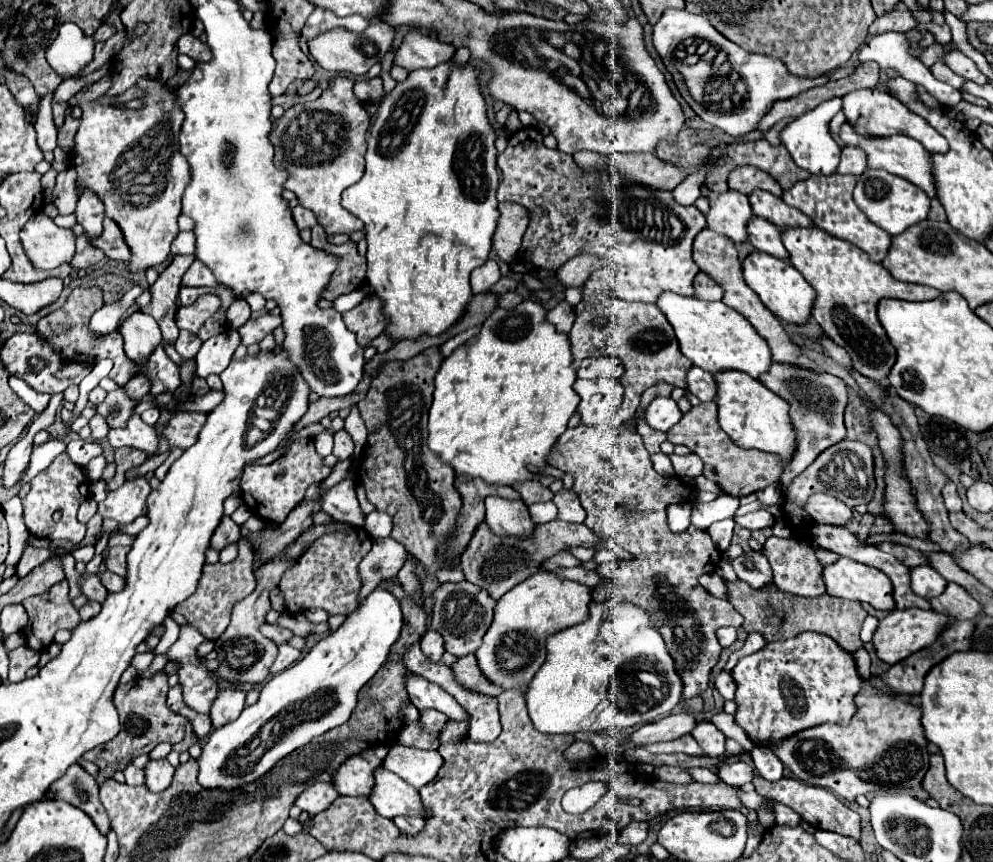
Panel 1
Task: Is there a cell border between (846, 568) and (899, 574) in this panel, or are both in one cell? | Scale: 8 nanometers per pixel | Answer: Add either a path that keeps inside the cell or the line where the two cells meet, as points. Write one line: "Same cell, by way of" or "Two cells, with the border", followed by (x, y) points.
Two cells, with the border (842, 556), (864, 563), (864, 565), (875, 567), (888, 575), (893, 585), (896, 608)

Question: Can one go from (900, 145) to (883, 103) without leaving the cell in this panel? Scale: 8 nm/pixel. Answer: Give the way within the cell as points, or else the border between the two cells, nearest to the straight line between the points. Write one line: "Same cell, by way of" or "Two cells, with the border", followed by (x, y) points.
Two cells, with the border (849, 123), (858, 135), (863, 135), (863, 138), (892, 138), (894, 135), (907, 135), (912, 139), (917, 139), (926, 148), (926, 151), (931, 154)

